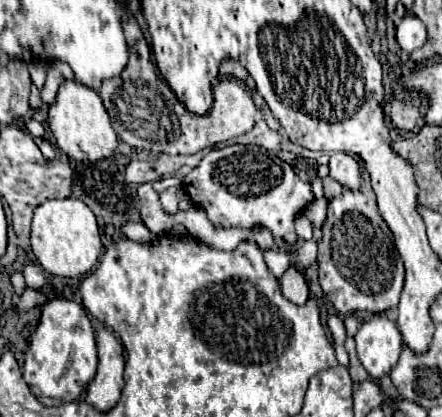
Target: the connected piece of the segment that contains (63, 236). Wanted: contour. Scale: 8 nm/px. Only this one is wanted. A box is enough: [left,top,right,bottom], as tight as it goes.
[31,198,103,278]

